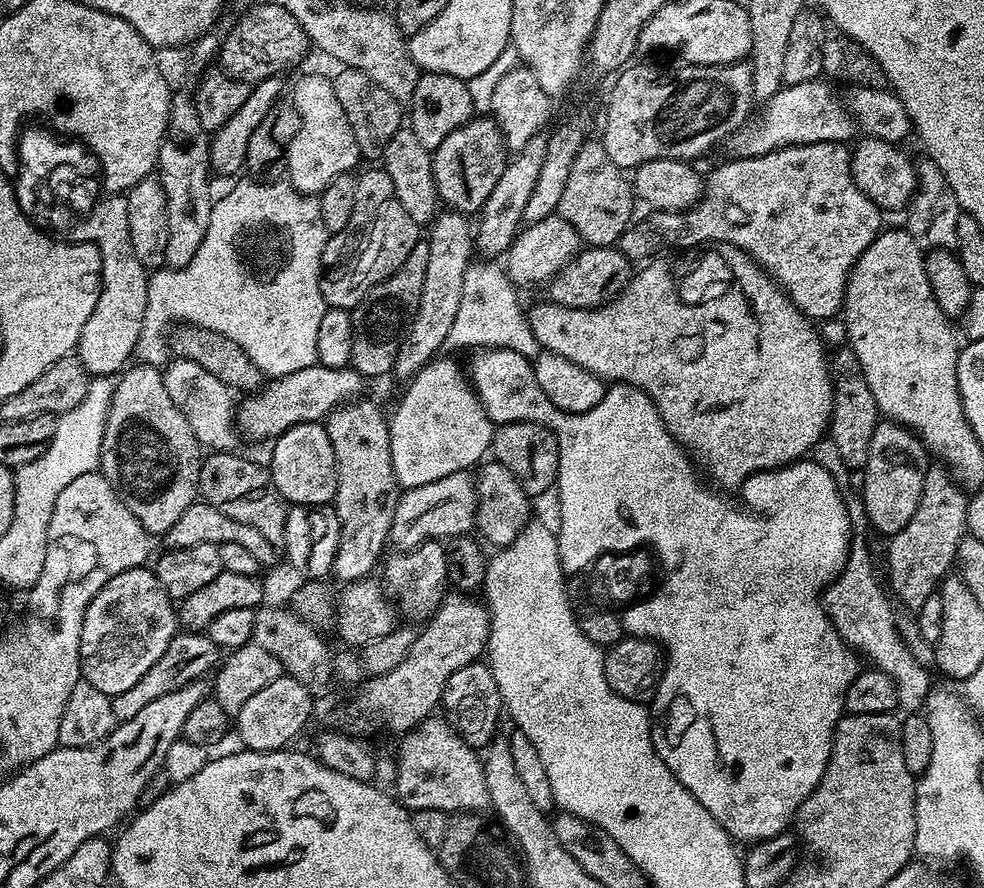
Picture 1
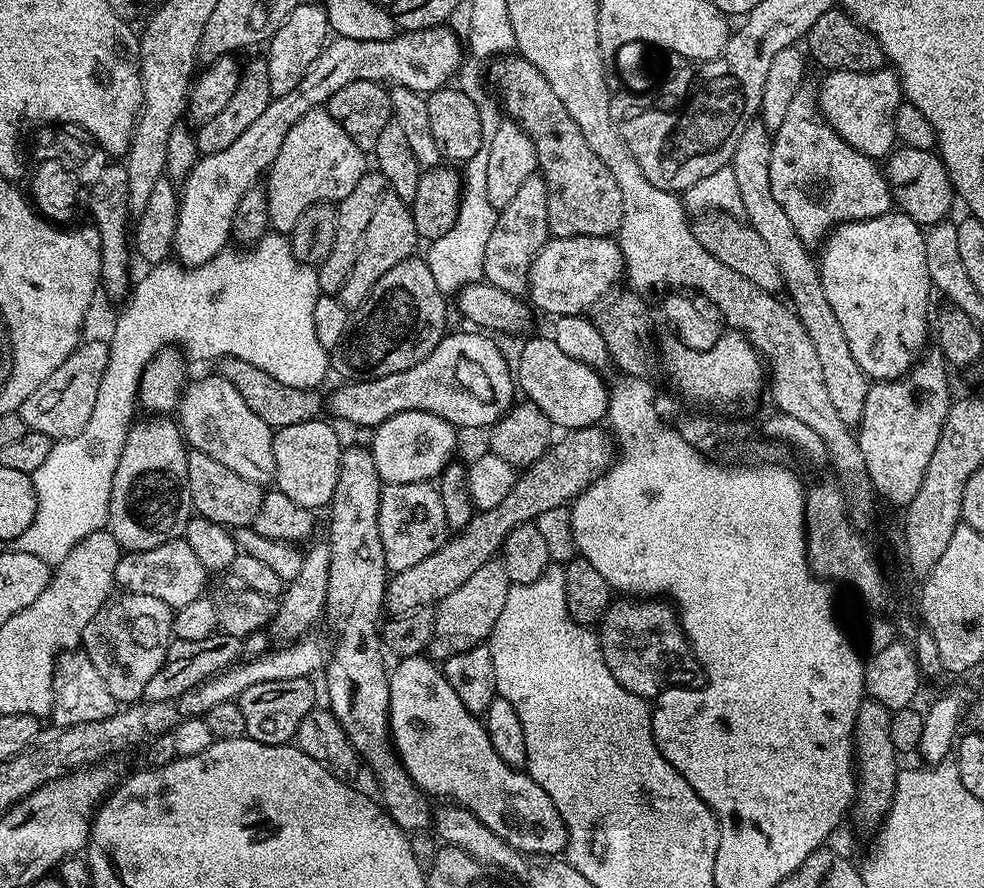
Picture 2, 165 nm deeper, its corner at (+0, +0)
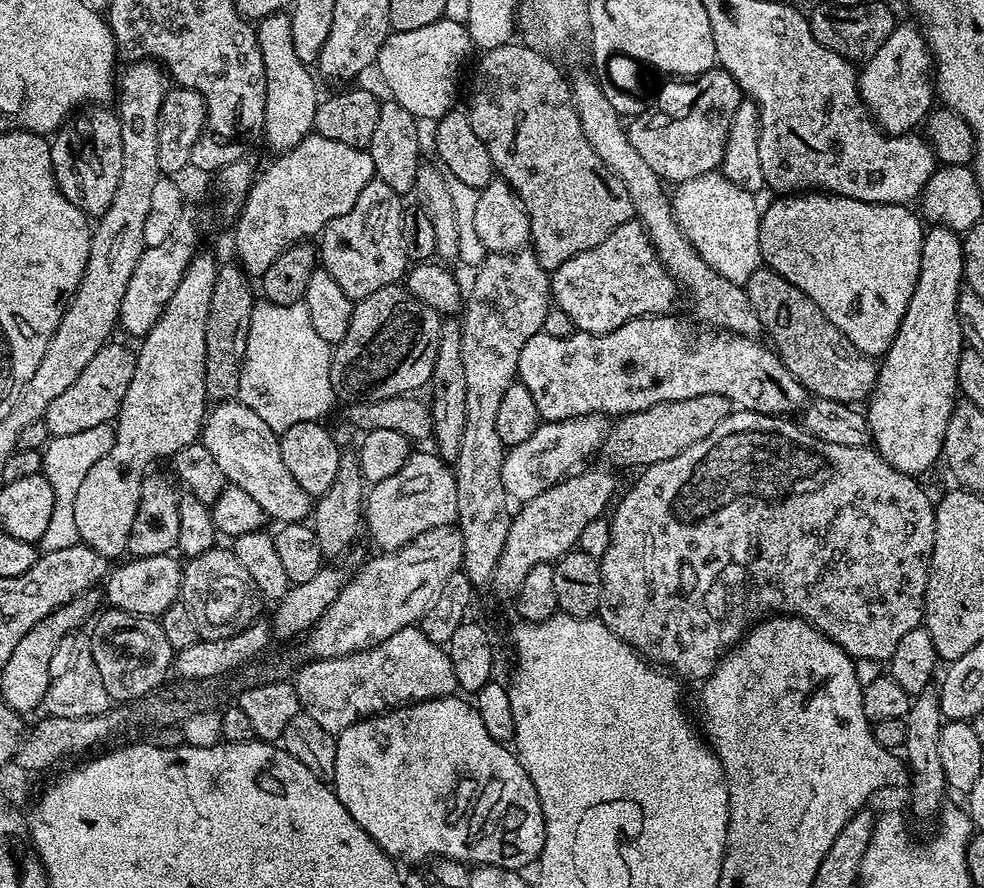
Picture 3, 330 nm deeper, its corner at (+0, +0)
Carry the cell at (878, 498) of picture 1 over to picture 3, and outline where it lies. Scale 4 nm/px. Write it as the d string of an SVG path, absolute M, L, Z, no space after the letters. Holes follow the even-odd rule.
M929 227L922 242L922 258L914 294L902 318L902 326L898 326L898 334L894 334L894 342L879 361L876 387L872 389L866 404L871 443L876 453L891 468L907 476L919 477L920 472L934 467L936 460L938 464L944 450L946 426L958 403L958 358L966 347L962 326L958 326L958 294L964 283L964 246L961 237L948 228Z

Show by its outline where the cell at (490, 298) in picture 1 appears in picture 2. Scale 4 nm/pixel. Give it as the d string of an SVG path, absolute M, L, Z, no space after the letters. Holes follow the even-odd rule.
M474 154L474 158L470 158L463 165L460 209L454 226L450 226L450 230L446 230L442 238L427 245L426 259L430 274L434 274L434 282L438 282L445 294L459 293L466 285L484 280L486 242L490 239L498 215L498 210L486 195L486 162L490 162L490 156Z

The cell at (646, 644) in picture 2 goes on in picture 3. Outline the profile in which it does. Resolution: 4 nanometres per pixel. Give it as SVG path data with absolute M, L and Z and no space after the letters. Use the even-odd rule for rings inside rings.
M733 410L725 420L718 422L711 434L702 438L702 442L694 442L694 446L682 450L682 454L674 454L674 458L666 458L666 462L650 464L643 469L637 475L640 477L633 482L632 489L624 497L621 495L611 509L608 545L603 556L599 557L602 594L598 619L645 660L661 669L671 670L681 681L707 680L720 665L725 652L735 648L744 639L748 629L769 613L800 617L837 644L853 661L874 658L887 662L898 647L898 641L905 634L910 634L910 630L921 627L928 567L932 561L936 533L933 497L924 493L917 477L907 476L891 468L876 453L875 447L834 446L834 442L822 442L805 432L799 423L791 424L790 421L761 412Z

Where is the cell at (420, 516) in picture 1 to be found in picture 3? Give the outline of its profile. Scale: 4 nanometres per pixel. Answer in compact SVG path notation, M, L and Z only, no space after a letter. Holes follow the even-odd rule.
M603 414L594 416L575 416L569 420L550 420L541 423L539 428L534 430L534 434L530 434L530 438L526 438L526 442L518 442L518 446L507 449L504 453L504 461L502 462L502 486L507 494L509 501L523 502L538 498L538 494L542 494L546 490L550 490L550 486L560 483L565 476L569 475L588 454L592 447L603 445L605 438L608 436L610 427L609 417Z

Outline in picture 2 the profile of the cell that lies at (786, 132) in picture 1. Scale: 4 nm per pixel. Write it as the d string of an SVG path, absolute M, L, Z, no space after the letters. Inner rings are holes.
M885 66L879 68L877 72L842 70L841 72L828 72L825 77L825 80L818 84L818 103L820 113L824 115L828 124L854 150L866 154L872 160L880 162L891 156L898 144L894 118L902 103L900 78L895 71L891 67Z

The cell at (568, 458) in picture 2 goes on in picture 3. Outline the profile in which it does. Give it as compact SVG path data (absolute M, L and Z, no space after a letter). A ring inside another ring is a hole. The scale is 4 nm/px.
M702 394L698 398L686 398L678 402L662 402L658 406L650 406L646 410L630 412L619 417L609 427L608 436L602 445L607 463L621 464L624 468L643 470L650 464L666 462L666 458L674 458L674 454L682 454L694 442L702 442L706 434L716 429L734 410L731 400L719 394Z

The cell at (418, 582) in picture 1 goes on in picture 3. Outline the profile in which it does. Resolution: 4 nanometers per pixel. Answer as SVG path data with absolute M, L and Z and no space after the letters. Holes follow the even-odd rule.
M428 450L413 451L398 474L390 474L390 478L382 478L382 482L367 489L362 520L377 549L393 552L418 538L418 534L426 534L426 530L455 525L457 514L456 473L435 451Z

